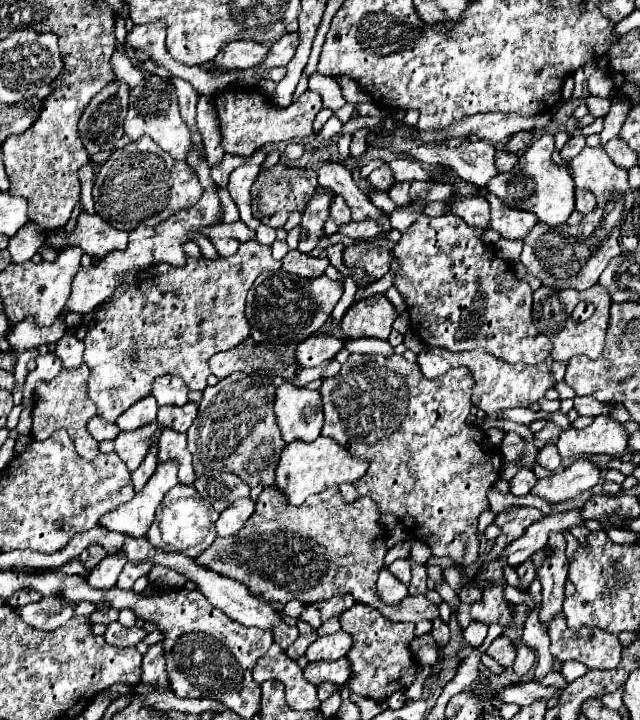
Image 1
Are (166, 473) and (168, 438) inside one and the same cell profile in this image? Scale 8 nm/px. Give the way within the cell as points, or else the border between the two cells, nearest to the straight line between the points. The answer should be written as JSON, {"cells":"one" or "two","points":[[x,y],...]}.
{"cells":"two","points":[[157,464],[162,464],[166,461],[176,460],[179,463],[177,476],[179,477],[180,484]]}

